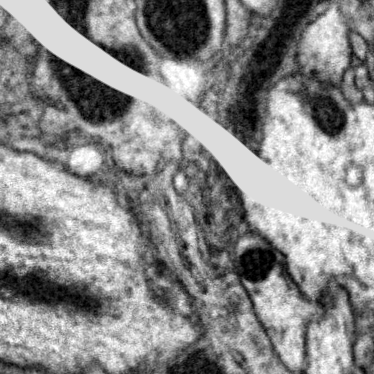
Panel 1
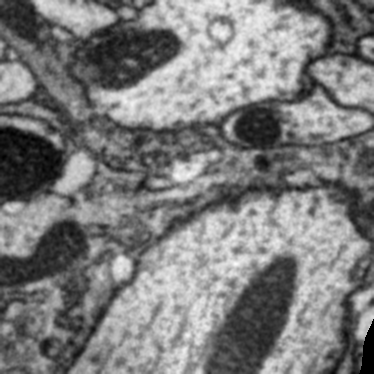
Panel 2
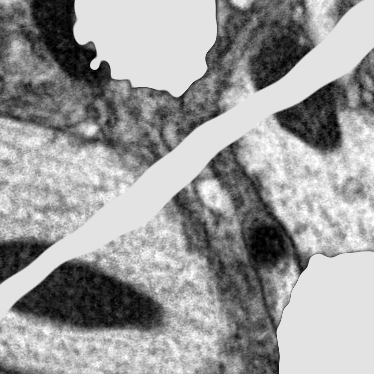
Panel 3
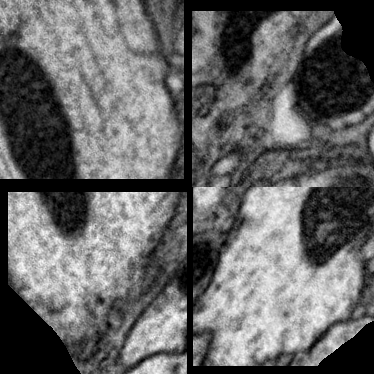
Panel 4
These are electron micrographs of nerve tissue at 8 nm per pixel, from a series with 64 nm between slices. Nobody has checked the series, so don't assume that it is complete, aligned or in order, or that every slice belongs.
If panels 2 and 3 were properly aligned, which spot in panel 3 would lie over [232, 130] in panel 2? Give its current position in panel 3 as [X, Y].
[259, 226]

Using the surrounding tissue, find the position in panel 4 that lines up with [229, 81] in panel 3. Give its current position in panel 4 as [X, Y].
[300, 182]

